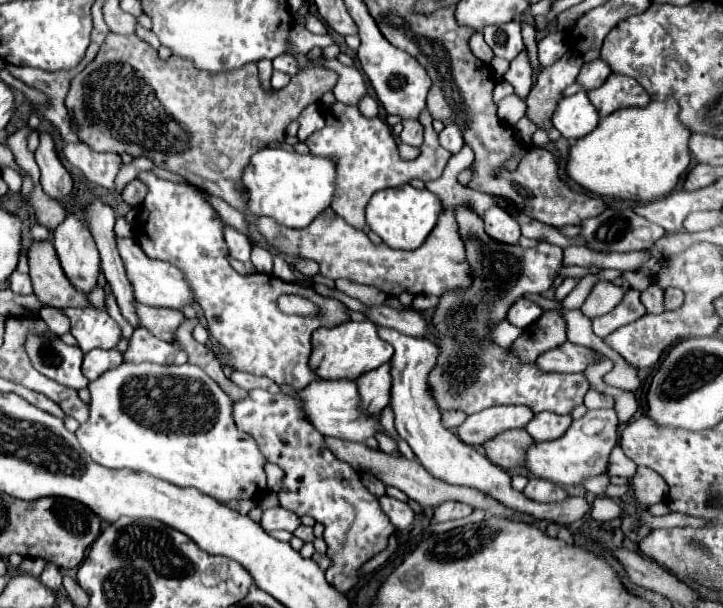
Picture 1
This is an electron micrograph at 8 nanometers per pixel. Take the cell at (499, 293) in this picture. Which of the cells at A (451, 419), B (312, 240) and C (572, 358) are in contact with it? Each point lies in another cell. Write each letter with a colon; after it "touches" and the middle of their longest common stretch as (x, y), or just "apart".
A: touches (455, 409)
B: touches (465, 257)
C: touches (555, 372)

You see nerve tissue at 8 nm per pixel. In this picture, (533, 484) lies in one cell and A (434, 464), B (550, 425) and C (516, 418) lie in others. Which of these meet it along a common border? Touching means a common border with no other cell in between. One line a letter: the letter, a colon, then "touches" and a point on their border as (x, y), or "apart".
A: touches (540, 501)
B: apart
C: apart

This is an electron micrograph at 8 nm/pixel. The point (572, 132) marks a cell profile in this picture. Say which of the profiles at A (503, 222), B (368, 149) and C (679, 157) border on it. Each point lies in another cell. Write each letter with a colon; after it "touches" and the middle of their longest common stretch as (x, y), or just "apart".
A: apart
B: apart
C: touches (588, 133)

